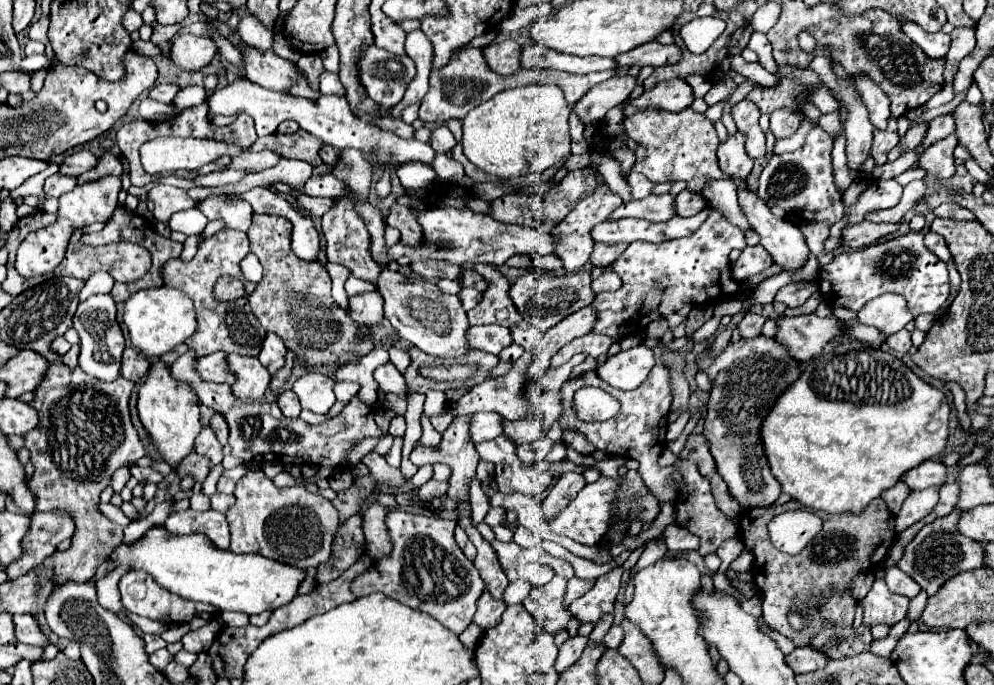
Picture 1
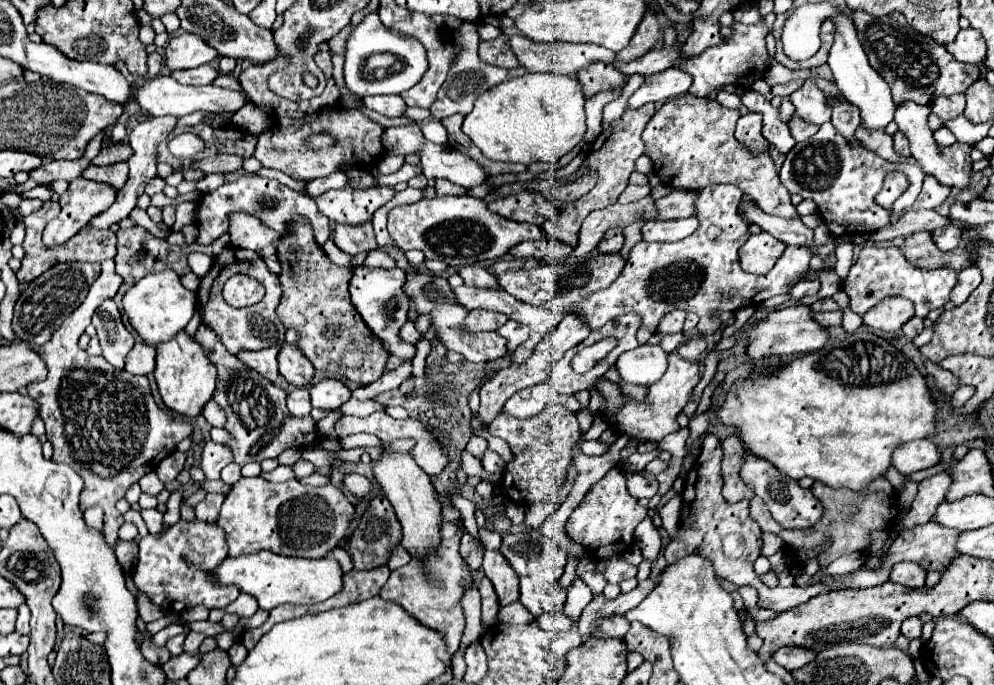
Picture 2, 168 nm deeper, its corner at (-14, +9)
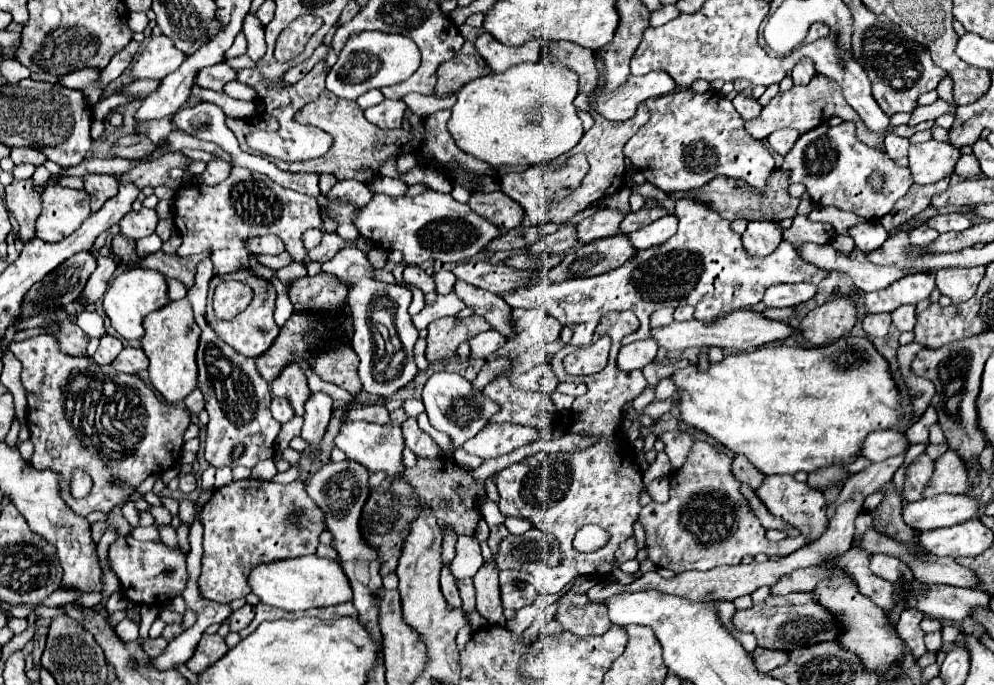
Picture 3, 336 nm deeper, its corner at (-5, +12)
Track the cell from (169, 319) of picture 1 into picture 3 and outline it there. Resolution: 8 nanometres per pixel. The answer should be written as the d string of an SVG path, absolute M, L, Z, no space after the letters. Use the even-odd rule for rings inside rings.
M144 268L124 270L120 276L116 276L112 280L110 288L104 294L104 310L106 310L114 330L124 340L140 340L146 334L144 318L150 312L164 308L168 302L170 302L170 296L168 296L166 276L162 276L158 270L144 270Z

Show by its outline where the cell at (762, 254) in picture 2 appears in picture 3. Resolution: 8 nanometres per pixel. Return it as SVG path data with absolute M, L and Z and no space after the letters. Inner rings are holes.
M748 222L746 232L742 234L742 244L750 258L766 258L782 242L782 232L776 222Z

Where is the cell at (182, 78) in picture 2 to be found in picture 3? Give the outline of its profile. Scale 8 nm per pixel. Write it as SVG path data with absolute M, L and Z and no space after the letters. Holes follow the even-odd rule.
M214 64L200 70L194 78L194 84L222 92L222 86L234 78L236 78L236 70L232 70L228 64Z

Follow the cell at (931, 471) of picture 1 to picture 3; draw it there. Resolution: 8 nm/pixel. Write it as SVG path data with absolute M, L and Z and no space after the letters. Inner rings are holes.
M892 428L892 430L880 430L874 434L868 434L864 446L862 446L862 454L870 460L870 462L884 462L892 456L900 456L910 448L910 442L906 438L906 434L902 434L900 430Z

